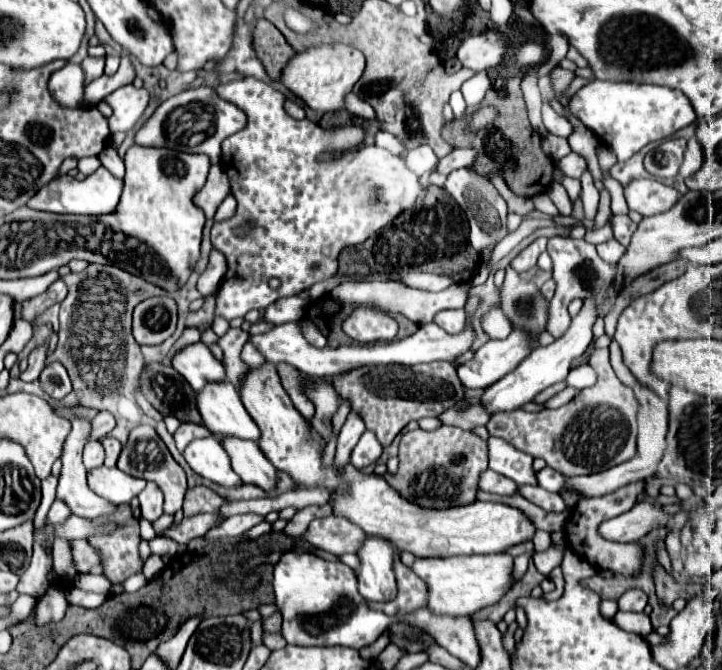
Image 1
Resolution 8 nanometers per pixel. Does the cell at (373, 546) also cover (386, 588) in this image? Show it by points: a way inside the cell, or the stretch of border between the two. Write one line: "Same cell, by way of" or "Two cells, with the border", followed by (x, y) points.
Same cell, by way of (377, 567)

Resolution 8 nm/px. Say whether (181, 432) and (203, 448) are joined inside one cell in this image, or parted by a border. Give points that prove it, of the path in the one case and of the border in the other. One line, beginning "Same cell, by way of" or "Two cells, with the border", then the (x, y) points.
Two cells, with the border (182, 452), (184, 452), (184, 449), (190, 444), (190, 441), (198, 440), (199, 438), (209, 437), (210, 435), (213, 435)

